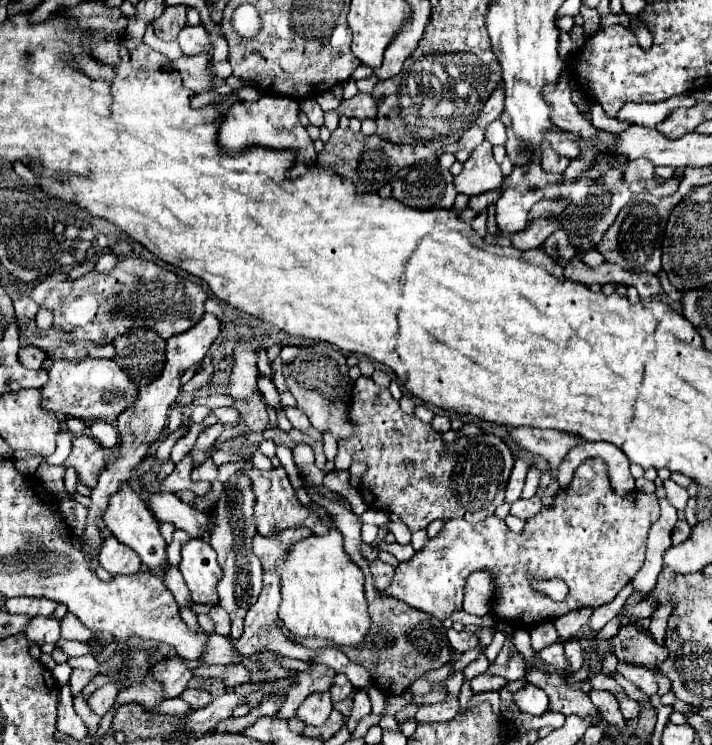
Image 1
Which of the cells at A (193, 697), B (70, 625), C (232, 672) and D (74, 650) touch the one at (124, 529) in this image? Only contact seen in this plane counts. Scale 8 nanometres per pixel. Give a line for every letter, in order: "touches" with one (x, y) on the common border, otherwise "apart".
A: apart
B: apart
C: apart
D: apart

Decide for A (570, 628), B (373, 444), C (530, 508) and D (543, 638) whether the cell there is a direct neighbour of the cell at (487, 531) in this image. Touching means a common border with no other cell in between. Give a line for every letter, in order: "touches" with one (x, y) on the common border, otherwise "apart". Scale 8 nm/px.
A: touches (571, 611)
B: touches (468, 521)
C: touches (534, 514)
D: touches (540, 624)

